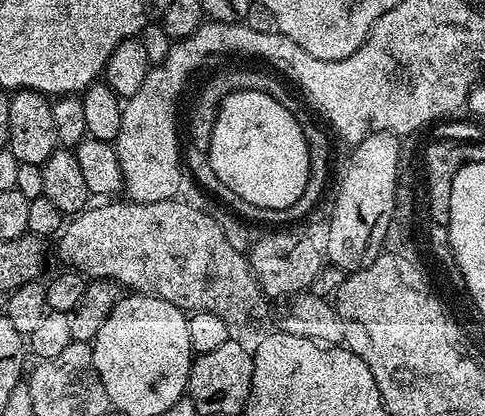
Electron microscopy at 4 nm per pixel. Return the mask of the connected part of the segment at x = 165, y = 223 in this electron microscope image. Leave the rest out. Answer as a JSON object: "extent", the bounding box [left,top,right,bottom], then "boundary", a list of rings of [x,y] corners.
{"extent":[58,198,269,325],"boundary":[[[173,198],[163,201],[153,201],[152,203],[134,203],[130,201],[123,201],[123,203],[115,203],[119,201],[103,201],[100,207],[88,206],[86,209],[75,215],[64,226],[61,234],[58,236],[59,242],[59,259],[72,271],[78,271],[80,275],[86,277],[88,280],[94,281],[96,279],[108,280],[120,288],[126,289],[128,292],[136,295],[152,295],[158,299],[169,301],[173,305],[177,305],[184,313],[194,313],[197,311],[208,311],[217,317],[221,317],[227,324],[235,325],[235,323],[247,323],[250,319],[255,319],[258,315],[263,315],[267,311],[267,303],[269,303],[268,296],[264,295],[262,287],[255,279],[255,274],[251,272],[251,264],[248,256],[243,255],[237,248],[231,244],[229,236],[223,232],[223,227],[211,215],[206,215],[199,207],[194,207],[191,203],[179,203],[178,198]]]}

